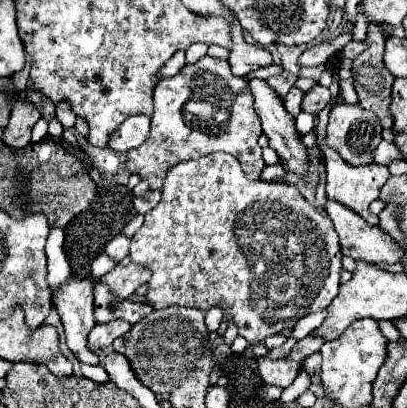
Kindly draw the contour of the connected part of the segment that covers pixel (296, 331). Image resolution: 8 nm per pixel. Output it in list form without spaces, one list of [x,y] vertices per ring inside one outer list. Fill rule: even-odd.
[[[320,311],[320,313],[310,313],[310,315],[302,317],[302,319],[294,325],[292,337],[294,337],[294,339],[304,339],[312,329],[316,329],[316,325],[320,327],[322,321],[324,321],[324,311]]]

